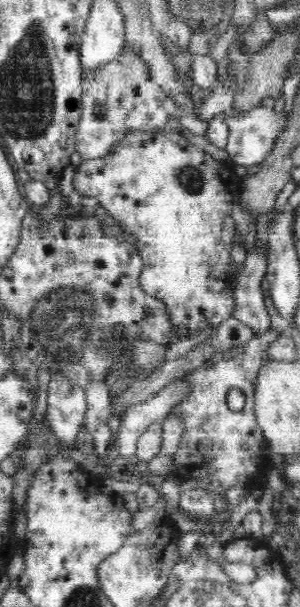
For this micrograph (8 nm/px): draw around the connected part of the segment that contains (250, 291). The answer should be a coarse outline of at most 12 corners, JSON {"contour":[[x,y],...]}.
{"contour":[[259,239],[235,289],[234,317],[264,332],[271,313],[261,287],[268,266]]}

